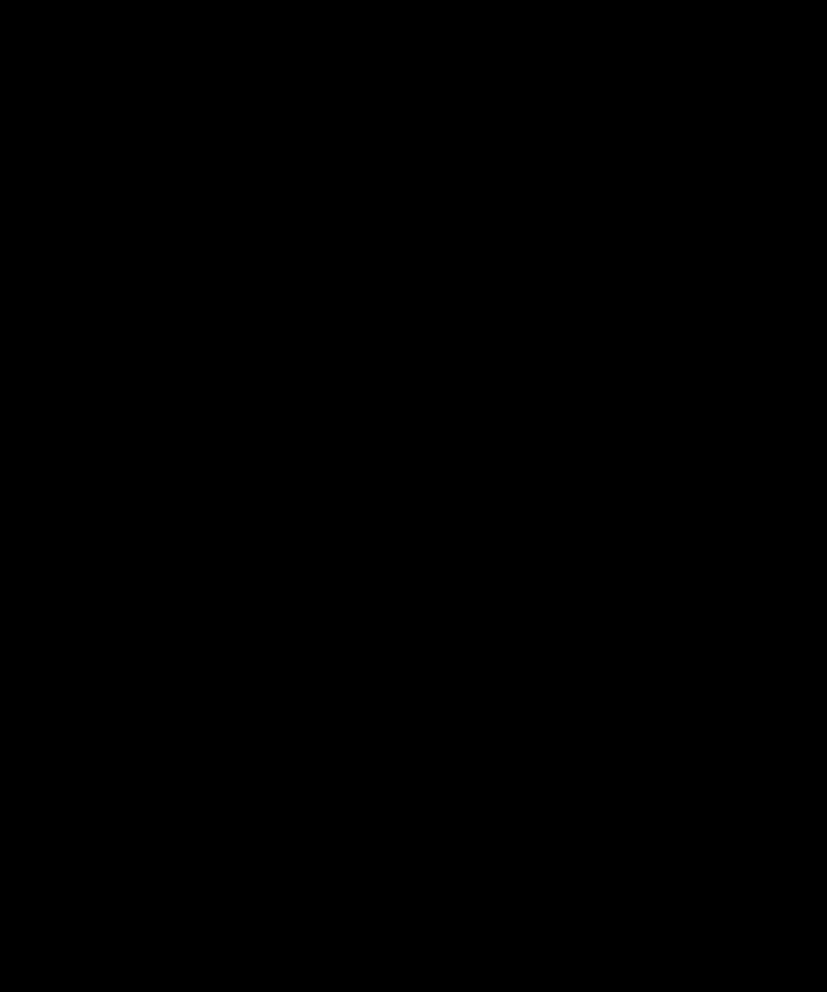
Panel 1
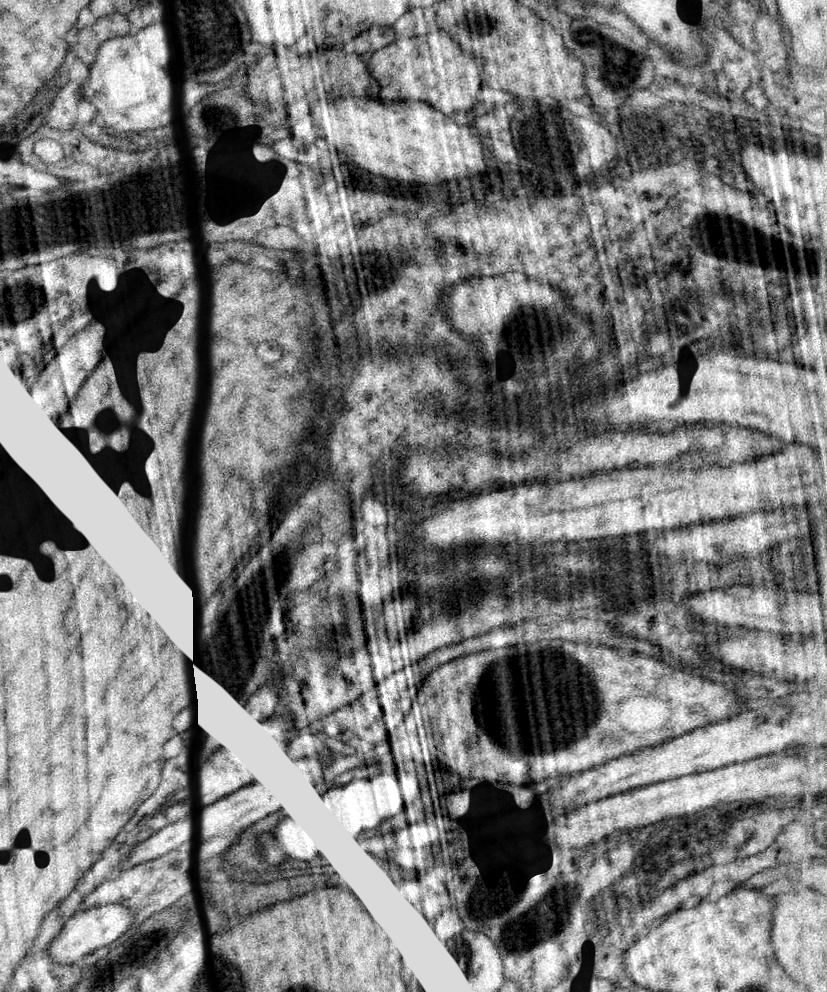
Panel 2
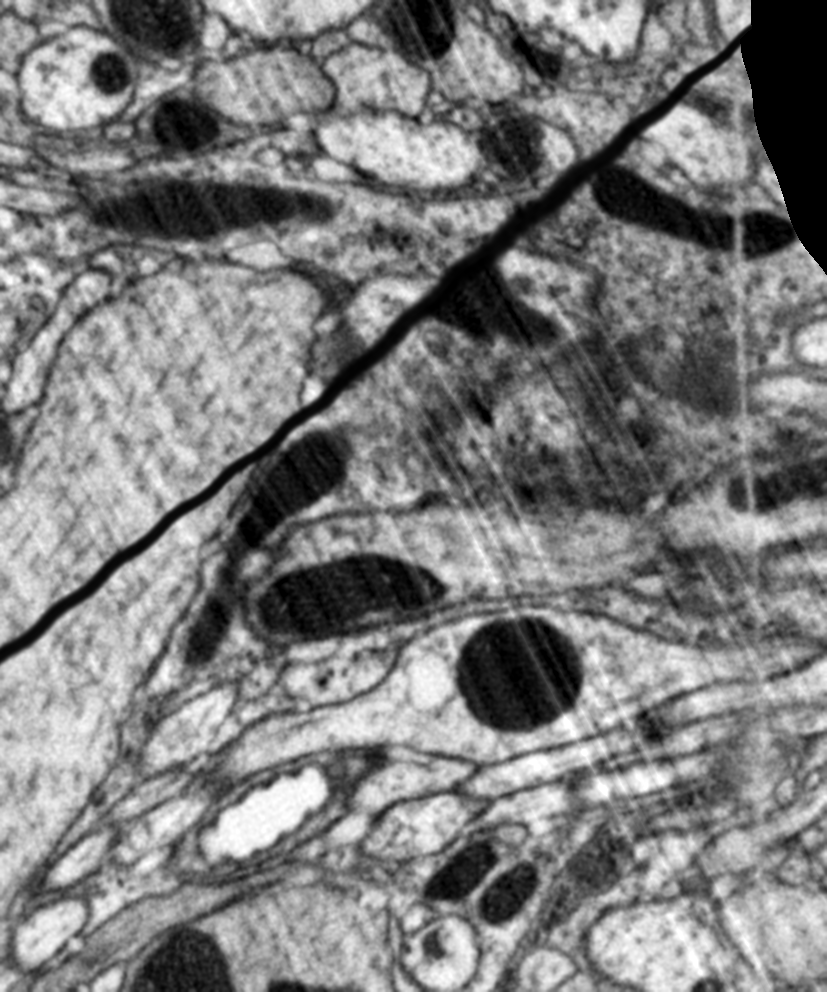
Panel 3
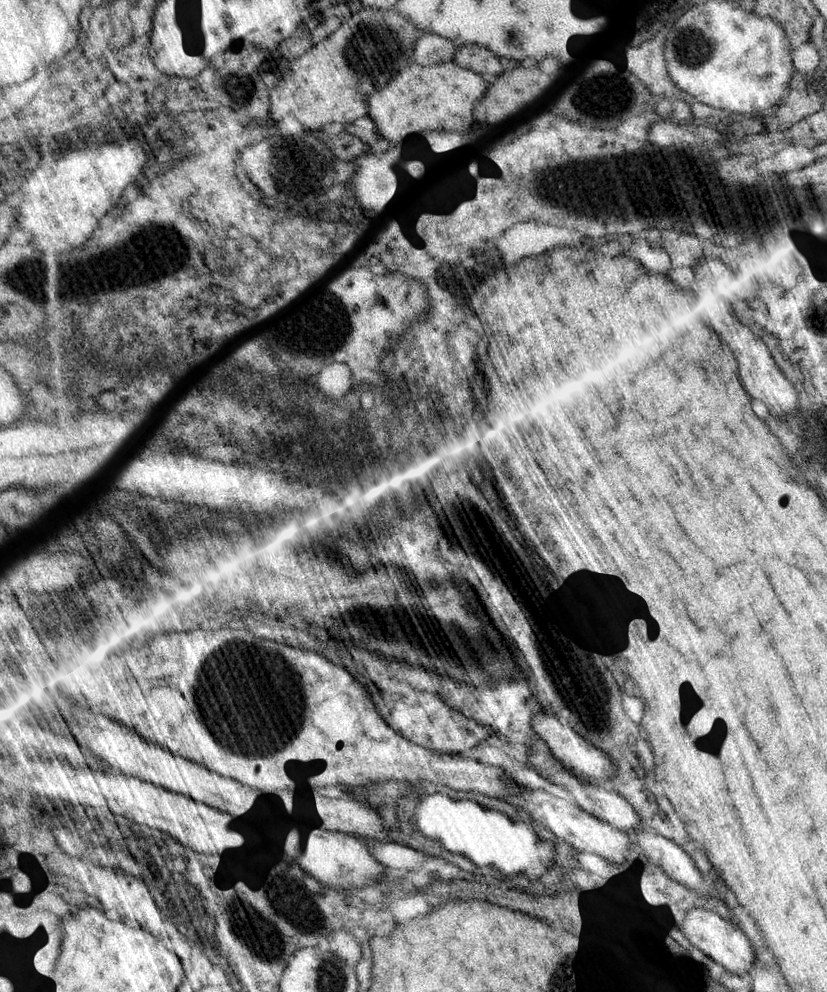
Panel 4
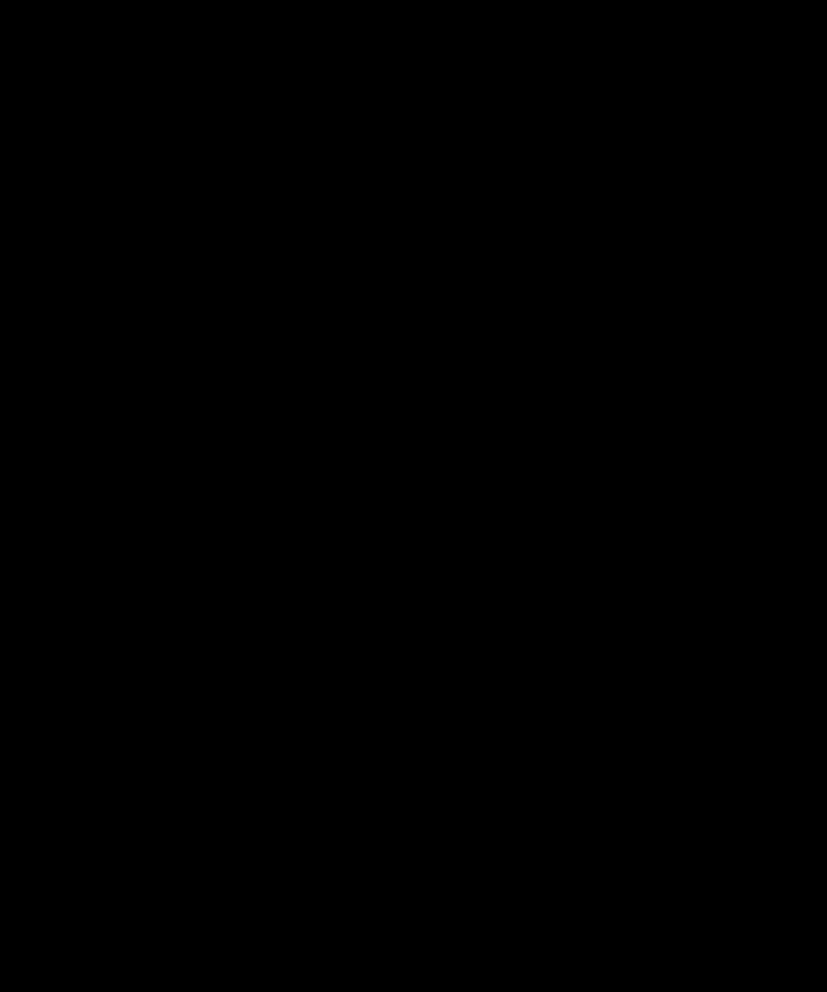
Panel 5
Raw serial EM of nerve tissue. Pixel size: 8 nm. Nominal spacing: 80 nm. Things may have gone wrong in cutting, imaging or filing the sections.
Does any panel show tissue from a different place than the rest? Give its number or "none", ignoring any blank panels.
none

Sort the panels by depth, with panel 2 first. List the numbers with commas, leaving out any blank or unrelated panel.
2, 4, 3

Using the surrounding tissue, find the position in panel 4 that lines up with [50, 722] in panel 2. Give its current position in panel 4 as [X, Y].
[765, 706]

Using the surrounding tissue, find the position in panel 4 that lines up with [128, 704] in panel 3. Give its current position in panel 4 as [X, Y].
[647, 734]

